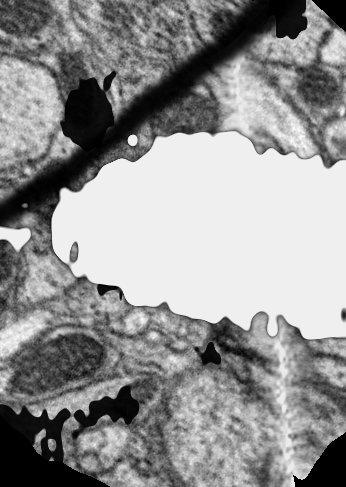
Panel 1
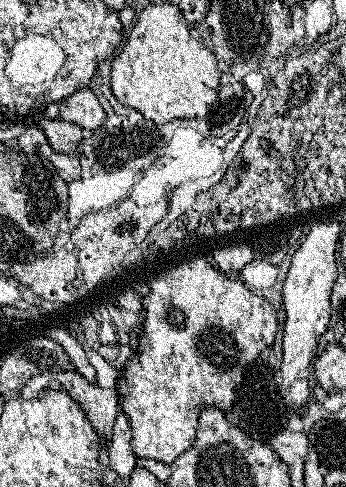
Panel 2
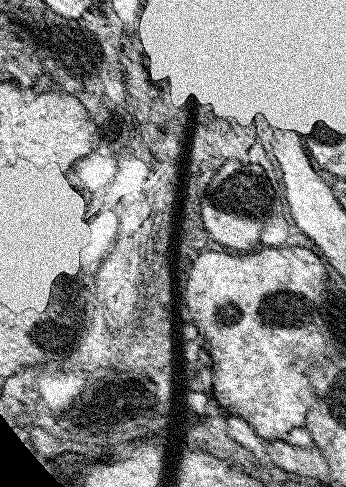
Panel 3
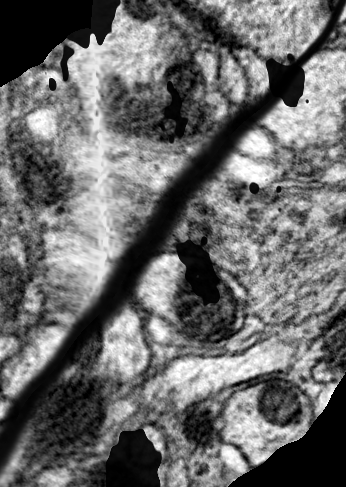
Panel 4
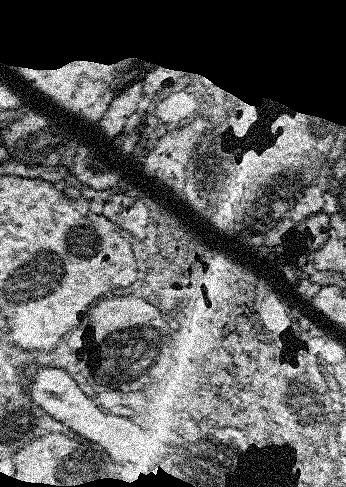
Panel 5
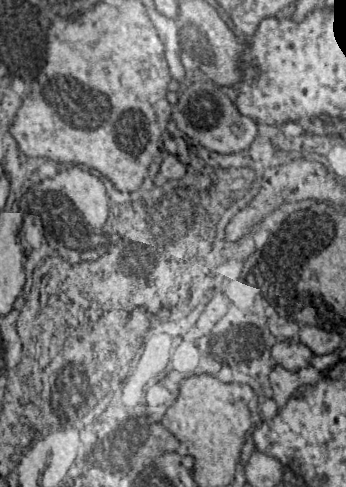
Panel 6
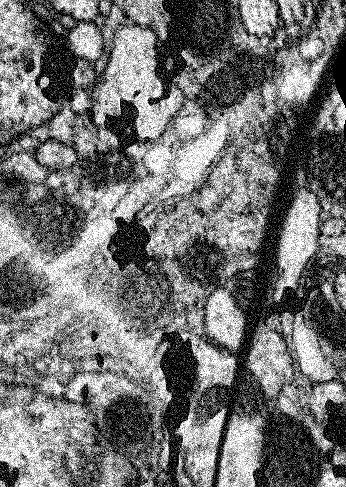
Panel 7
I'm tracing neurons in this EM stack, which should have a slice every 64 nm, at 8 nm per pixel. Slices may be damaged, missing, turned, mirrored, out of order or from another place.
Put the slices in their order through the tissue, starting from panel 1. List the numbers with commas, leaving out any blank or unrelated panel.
1, 2, 3, 4, 5, 6, 7

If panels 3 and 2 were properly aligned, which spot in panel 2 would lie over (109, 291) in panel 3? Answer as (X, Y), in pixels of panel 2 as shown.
(88, 245)

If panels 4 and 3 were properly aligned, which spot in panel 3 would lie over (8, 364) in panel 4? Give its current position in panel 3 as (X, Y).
(256, 428)

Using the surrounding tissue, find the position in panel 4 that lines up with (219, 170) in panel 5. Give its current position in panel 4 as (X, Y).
(111, 108)

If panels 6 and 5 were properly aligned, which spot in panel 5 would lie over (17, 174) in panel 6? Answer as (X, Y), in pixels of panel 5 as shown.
(65, 371)

